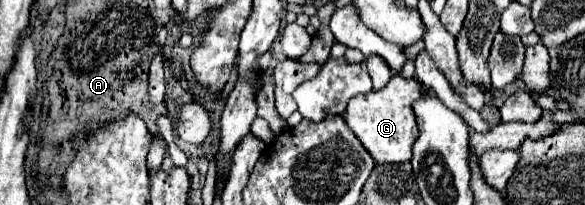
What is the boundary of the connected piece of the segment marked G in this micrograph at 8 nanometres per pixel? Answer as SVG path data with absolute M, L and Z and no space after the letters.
M394 74L382 90L360 94L358 98L352 98L352 102L348 104L344 120L378 164L410 162L412 146L418 138L418 124L412 104L420 100L424 92L426 86L418 78L402 78L400 74Z

